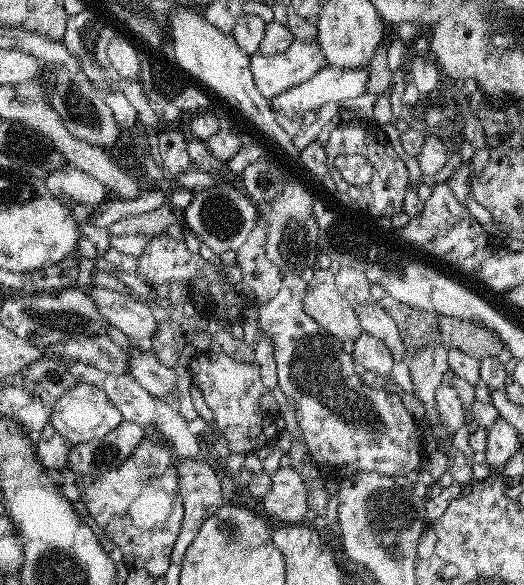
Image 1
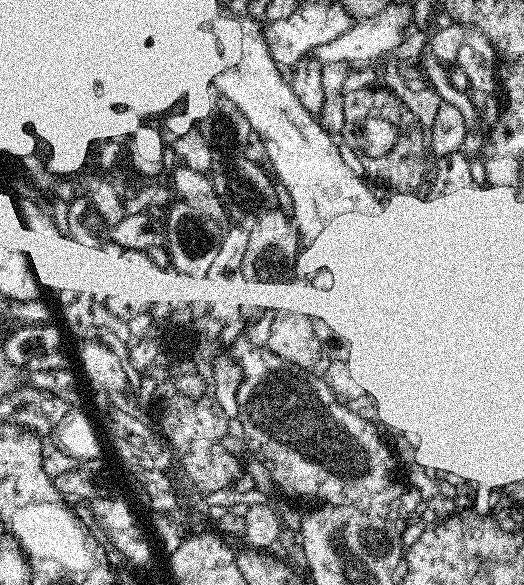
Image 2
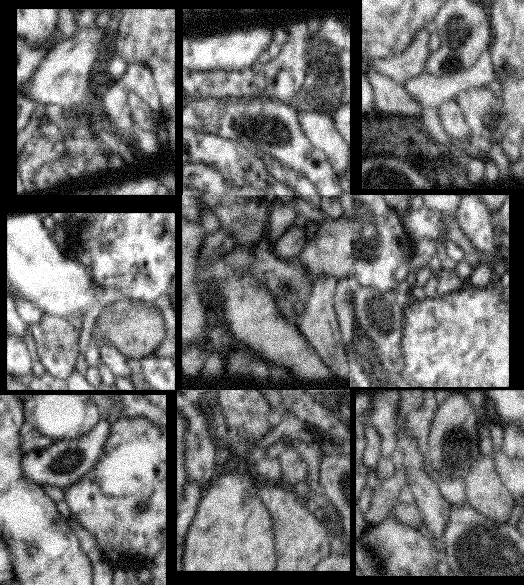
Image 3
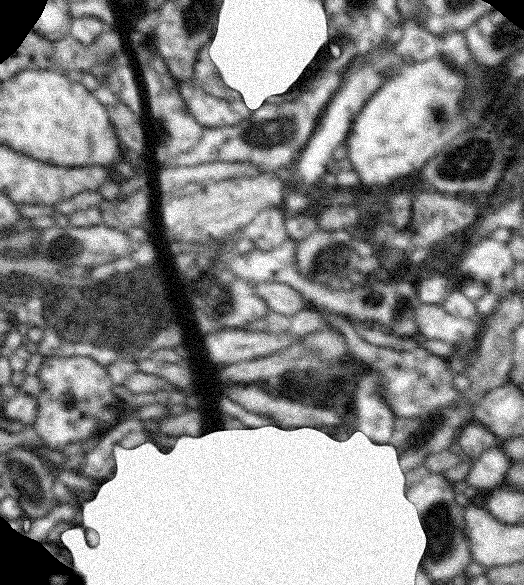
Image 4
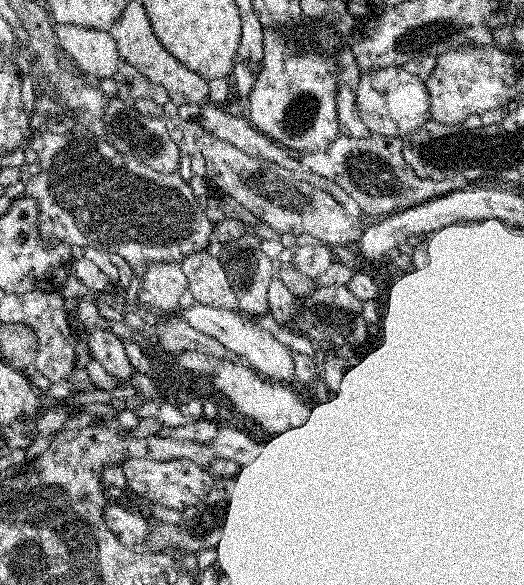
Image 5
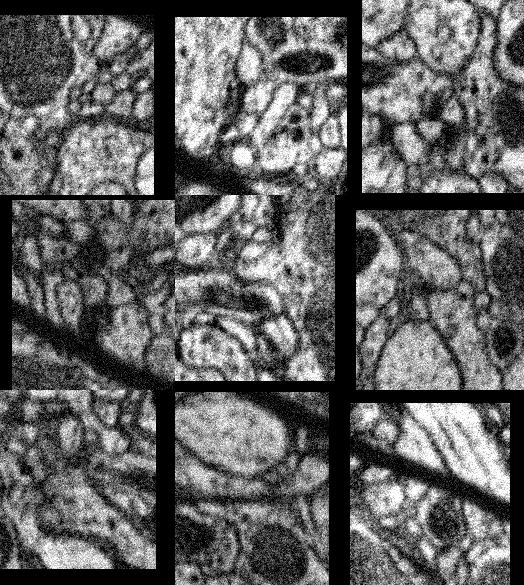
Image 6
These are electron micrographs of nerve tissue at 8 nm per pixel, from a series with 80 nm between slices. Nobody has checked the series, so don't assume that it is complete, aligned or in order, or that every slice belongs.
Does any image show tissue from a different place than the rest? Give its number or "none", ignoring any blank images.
none

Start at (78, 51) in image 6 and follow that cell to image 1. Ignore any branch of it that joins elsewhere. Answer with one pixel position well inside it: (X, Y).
(349, 429)

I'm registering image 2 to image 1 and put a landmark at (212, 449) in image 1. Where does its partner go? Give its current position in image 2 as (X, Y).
(175, 486)

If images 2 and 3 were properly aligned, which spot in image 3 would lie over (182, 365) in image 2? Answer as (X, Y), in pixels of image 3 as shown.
(392, 496)

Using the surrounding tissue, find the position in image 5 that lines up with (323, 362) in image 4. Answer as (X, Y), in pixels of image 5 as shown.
(278, 393)

